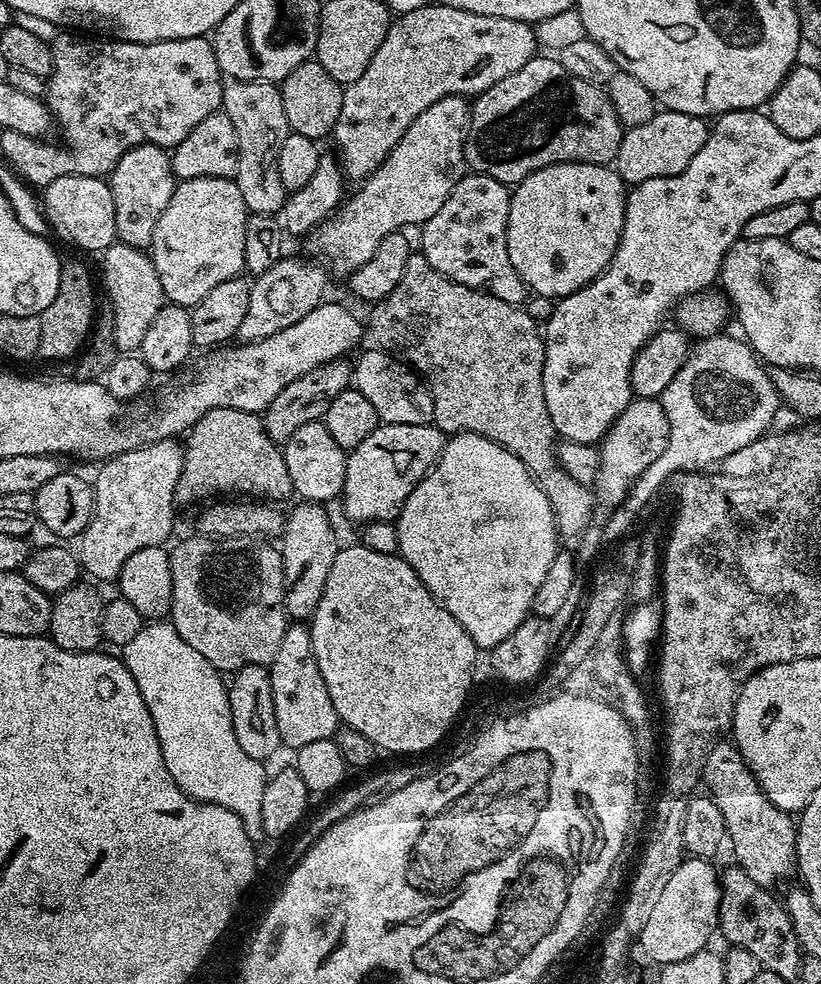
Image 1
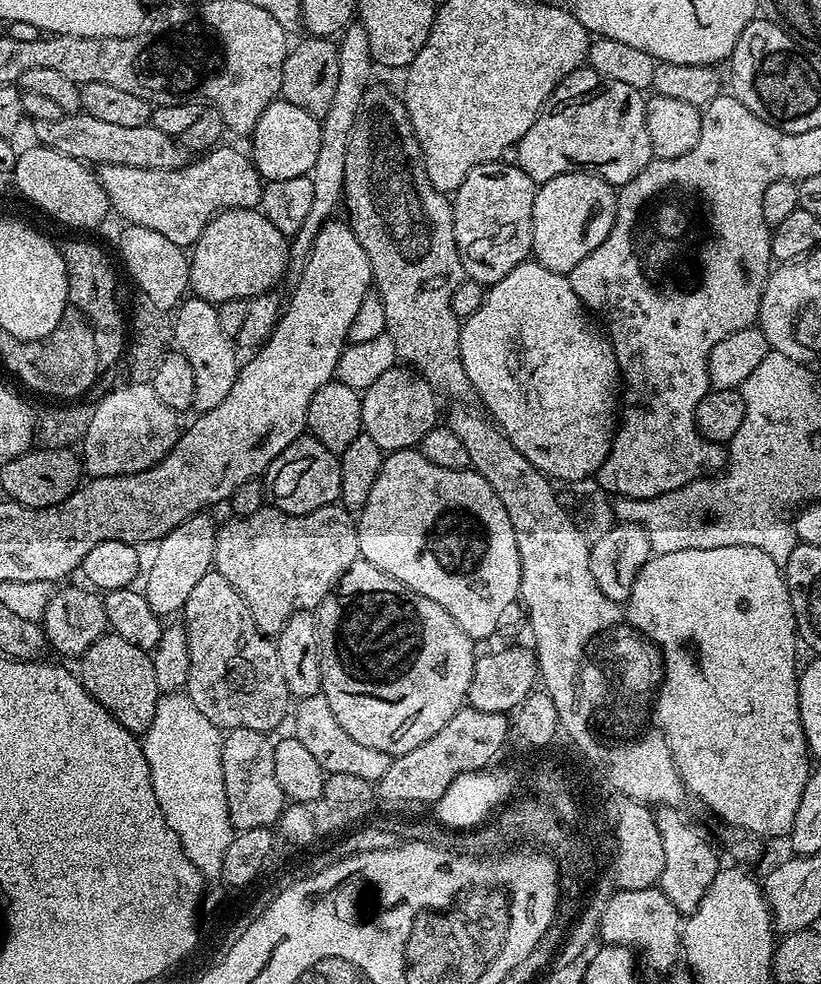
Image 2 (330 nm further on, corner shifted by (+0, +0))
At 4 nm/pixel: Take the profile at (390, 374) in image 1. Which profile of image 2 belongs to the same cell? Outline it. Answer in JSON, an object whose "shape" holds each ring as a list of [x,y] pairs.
{"shape":[[[398,364],[395,368],[386,370],[363,391],[361,400],[363,433],[373,438],[385,453],[417,447],[438,422],[438,396],[435,389],[426,383],[419,372],[408,366]]]}

